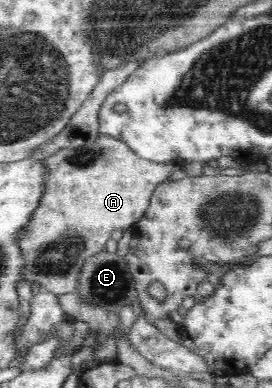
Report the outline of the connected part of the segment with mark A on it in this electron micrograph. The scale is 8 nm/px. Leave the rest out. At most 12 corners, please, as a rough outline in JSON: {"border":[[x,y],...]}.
{"border":[[101,136],[44,159],[22,280],[71,294],[179,162]]}

